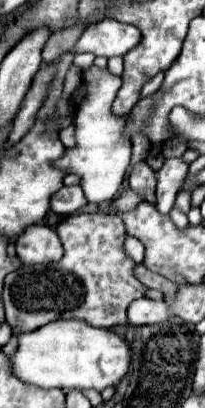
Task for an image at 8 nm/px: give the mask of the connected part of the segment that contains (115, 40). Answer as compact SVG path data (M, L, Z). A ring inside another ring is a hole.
M103 19L85 27L75 43L75 53L93 53L109 59L115 55L125 55L139 41L141 33L137 27L115 19Z

